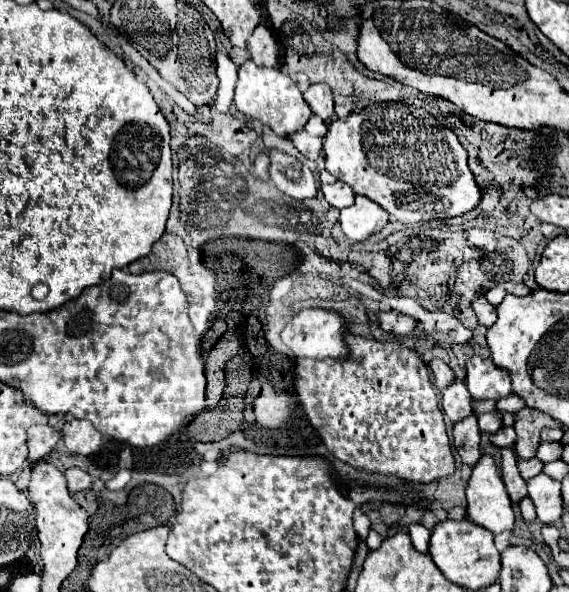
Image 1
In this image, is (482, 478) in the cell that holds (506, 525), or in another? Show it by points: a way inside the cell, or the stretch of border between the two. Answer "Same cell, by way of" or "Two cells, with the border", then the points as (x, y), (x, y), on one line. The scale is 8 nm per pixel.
Same cell, by way of (497, 501)

